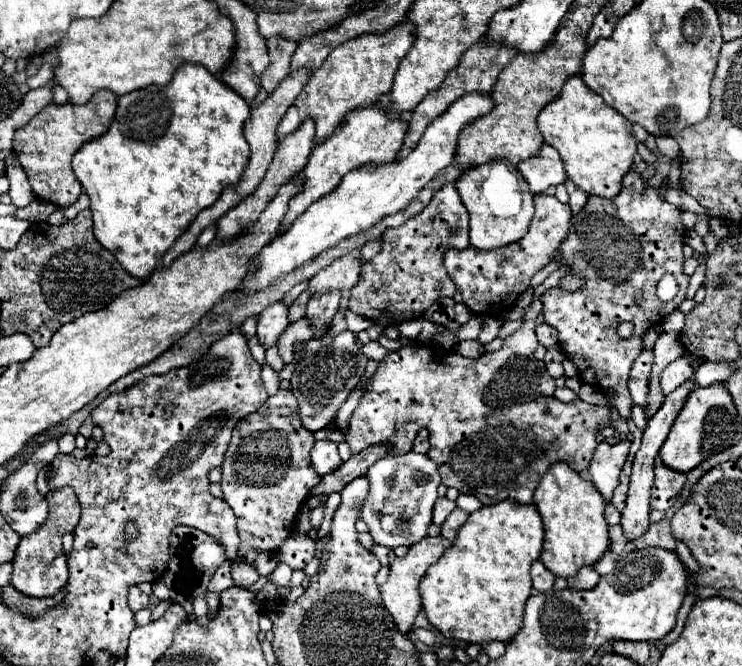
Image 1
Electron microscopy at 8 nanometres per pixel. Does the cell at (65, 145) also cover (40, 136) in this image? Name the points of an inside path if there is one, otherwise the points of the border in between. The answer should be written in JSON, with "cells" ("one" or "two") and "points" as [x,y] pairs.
{"cells":"one","points":[[40,145]]}

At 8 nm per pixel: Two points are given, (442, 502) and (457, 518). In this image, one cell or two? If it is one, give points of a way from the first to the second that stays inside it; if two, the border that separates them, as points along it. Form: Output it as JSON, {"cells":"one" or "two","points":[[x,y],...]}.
{"cells":"two","points":[[440,526],[445,522],[445,519],[456,508]]}

